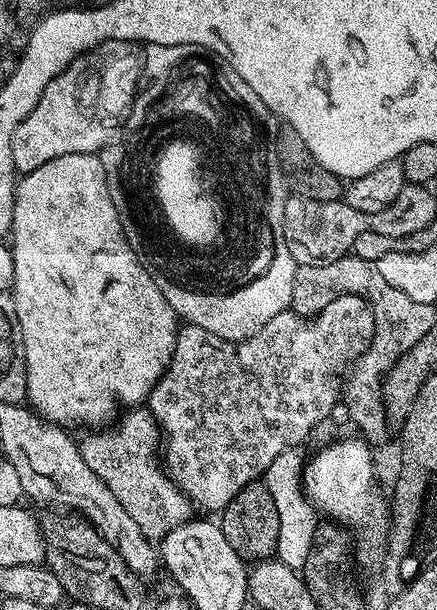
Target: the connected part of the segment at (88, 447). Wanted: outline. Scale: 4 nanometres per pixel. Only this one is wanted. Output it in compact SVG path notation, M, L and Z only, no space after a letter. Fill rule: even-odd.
M137 405L112 424L110 431L97 429L80 440L81 456L95 477L115 493L119 505L135 520L135 525L150 541L160 541L167 533L191 519L191 504L173 480L165 474L159 462L159 448L163 443L161 427L148 406Z

